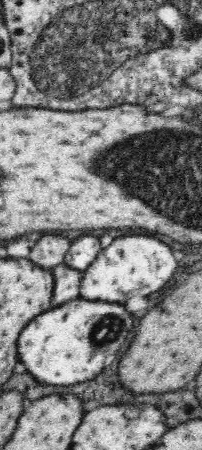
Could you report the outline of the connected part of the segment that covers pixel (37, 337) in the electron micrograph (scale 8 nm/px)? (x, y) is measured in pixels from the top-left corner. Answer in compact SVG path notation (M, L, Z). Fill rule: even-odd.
M82 297L69 301L61 307L55 307L51 311L45 311L37 315L21 333L17 351L29 373L47 385L71 385L71 383L83 383L87 379L93 379L99 375L105 367L105 361L109 355L115 355L121 345L127 341L129 331L133 329L133 317L125 309L125 305L119 303L91 303Z

